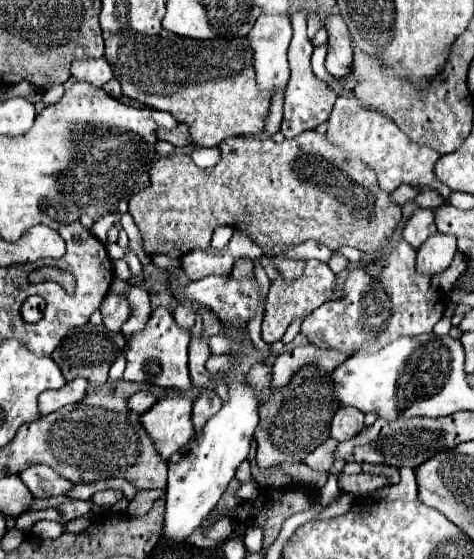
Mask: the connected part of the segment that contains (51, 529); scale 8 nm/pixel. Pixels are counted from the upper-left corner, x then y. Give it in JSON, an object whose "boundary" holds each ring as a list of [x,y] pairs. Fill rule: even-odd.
{"boundary":[[[41,520],[33,526],[33,534],[39,538],[59,538],[63,532],[65,532],[65,526],[61,522]]]}

